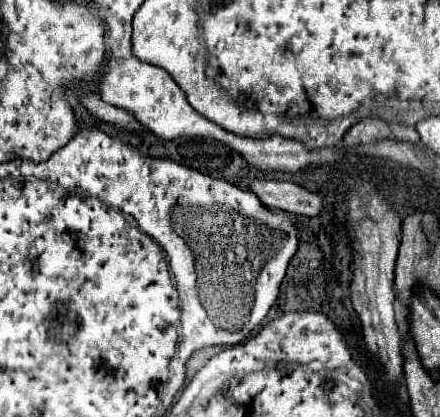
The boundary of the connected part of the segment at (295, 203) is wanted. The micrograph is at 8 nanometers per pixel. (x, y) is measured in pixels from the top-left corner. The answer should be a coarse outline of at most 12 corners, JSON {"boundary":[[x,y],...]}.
{"boundary":[[252,179],[248,189],[294,215],[324,213],[324,197],[290,181]]}

